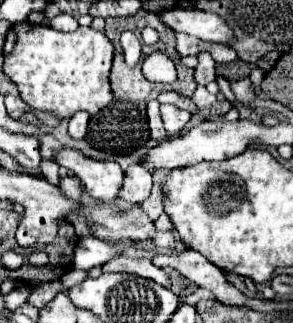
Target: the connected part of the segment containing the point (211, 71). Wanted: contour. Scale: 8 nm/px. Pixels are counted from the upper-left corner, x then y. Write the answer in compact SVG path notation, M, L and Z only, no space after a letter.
M210 53L198 55L198 65L194 68L194 79L198 85L206 86L216 78L215 61Z

